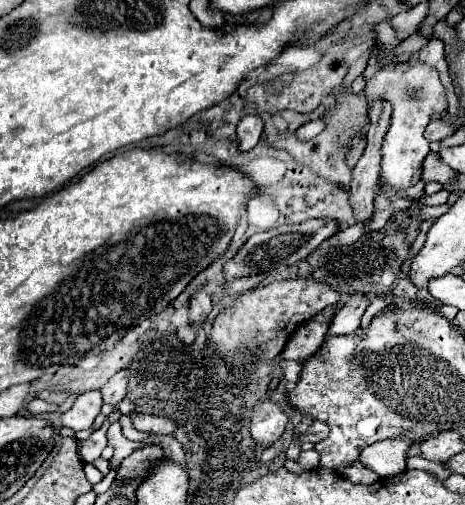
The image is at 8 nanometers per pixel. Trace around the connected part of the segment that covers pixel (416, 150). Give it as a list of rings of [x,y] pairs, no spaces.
[[[381,22],[375,26],[377,30],[377,46],[379,50],[369,60],[369,66],[365,68],[363,76],[367,80],[365,94],[369,98],[369,104],[373,104],[377,98],[389,100],[393,104],[391,114],[391,126],[385,134],[383,146],[381,146],[381,176],[379,176],[379,196],[393,198],[397,192],[407,190],[409,186],[417,184],[423,174],[423,160],[429,154],[429,140],[423,136],[427,124],[435,114],[441,114],[447,108],[445,100],[445,88],[439,80],[439,72],[413,58],[407,64],[381,64],[383,56],[393,50],[399,40],[395,38],[395,30],[389,22]]]

